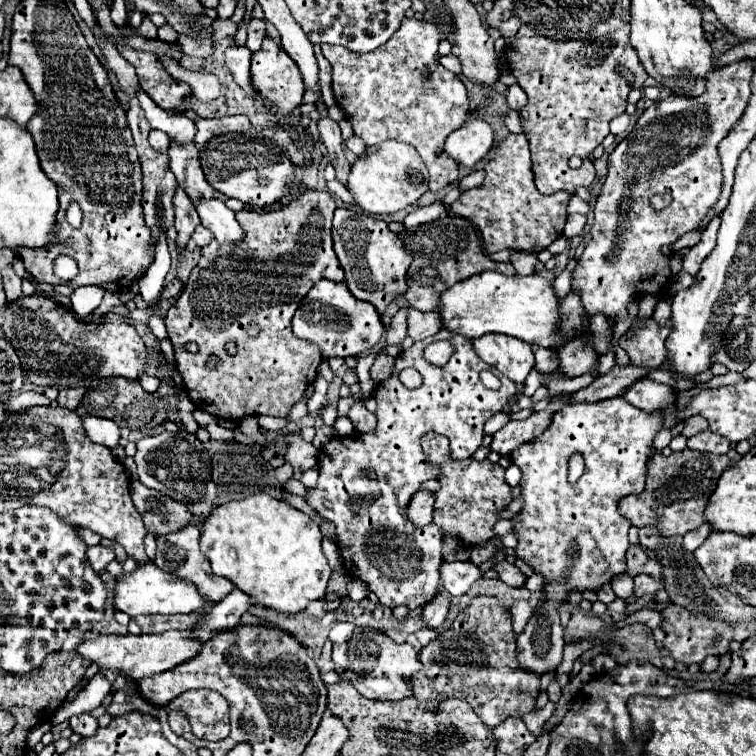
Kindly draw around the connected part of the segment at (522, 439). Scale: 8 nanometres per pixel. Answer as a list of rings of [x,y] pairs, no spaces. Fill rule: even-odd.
[[[550,403],[544,411],[532,413],[524,421],[510,421],[506,427],[502,427],[498,433],[494,433],[494,439],[490,443],[492,451],[498,451],[500,455],[508,455],[508,453],[512,453],[512,449],[516,449],[516,445],[532,441],[534,437],[544,433],[544,429],[552,421],[552,415],[556,411],[560,411],[560,407],[562,407],[562,403]]]

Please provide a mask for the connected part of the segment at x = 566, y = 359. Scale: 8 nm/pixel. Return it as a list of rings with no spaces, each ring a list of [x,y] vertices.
[[[572,339],[564,347],[560,347],[558,357],[560,357],[560,369],[564,371],[566,377],[584,375],[598,361],[594,347],[590,343],[578,343],[578,339]]]

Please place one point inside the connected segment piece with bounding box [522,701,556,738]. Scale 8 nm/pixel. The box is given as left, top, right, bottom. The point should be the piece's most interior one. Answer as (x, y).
(534, 721)

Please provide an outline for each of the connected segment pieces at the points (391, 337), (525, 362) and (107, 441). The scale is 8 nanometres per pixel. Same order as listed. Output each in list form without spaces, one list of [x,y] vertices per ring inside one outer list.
[[[398,309],[398,313],[392,317],[392,323],[386,329],[386,343],[400,345],[404,337],[406,337],[406,309]]]
[[[488,333],[474,339],[472,343],[482,361],[494,365],[502,375],[506,375],[514,383],[524,383],[530,369],[534,367],[534,355],[530,345],[516,337]]]
[[[82,415],[82,417],[84,417],[84,429],[92,441],[106,445],[108,449],[120,445],[120,429],[114,425],[114,421],[94,415]]]

